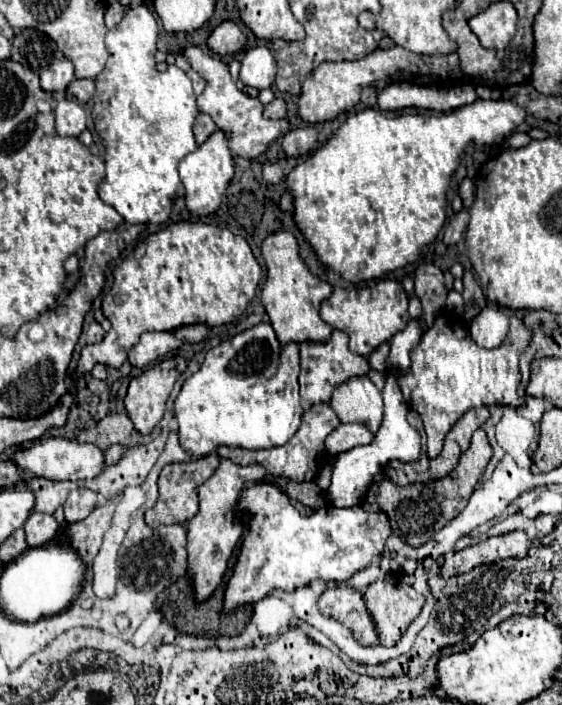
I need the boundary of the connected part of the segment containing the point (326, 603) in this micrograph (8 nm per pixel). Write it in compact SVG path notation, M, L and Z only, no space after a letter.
M329 586L319 598L319 610L323 616L333 616L351 628L361 644L373 646L379 642L375 622L371 622L371 612L367 610L359 590L349 586Z

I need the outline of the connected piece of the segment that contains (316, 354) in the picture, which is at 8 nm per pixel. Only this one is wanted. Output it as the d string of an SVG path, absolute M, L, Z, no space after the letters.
M333 330L327 342L303 342L301 344L301 404L303 408L311 408L317 402L329 402L331 392L337 384L345 382L351 376L363 376L369 370L367 358L359 354L351 354L347 348L347 334L343 330Z

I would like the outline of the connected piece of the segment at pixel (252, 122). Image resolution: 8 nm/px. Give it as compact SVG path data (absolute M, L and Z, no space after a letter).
M195 46L185 48L183 56L189 60L191 68L207 82L203 94L197 96L199 112L209 114L213 118L213 122L217 124L217 128L231 134L229 148L233 154L237 154L241 158L257 158L257 156L265 154L275 140L283 138L283 134L289 130L289 120L287 118L267 120L263 116L263 104L259 102L259 98L251 98L237 88L237 84L231 80L229 66L223 60L213 58L205 50L195 48Z

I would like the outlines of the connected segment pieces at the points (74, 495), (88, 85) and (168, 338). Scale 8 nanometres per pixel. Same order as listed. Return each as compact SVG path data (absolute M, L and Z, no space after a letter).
M75 488L65 502L65 520L73 524L87 518L89 512L95 508L95 504L97 504L97 494L93 490Z
M73 80L67 90L73 98L77 98L81 104L85 104L95 94L95 82L93 80Z
M145 332L137 346L129 350L129 362L135 368L145 368L155 360L161 360L169 352L177 350L181 342L171 332Z

